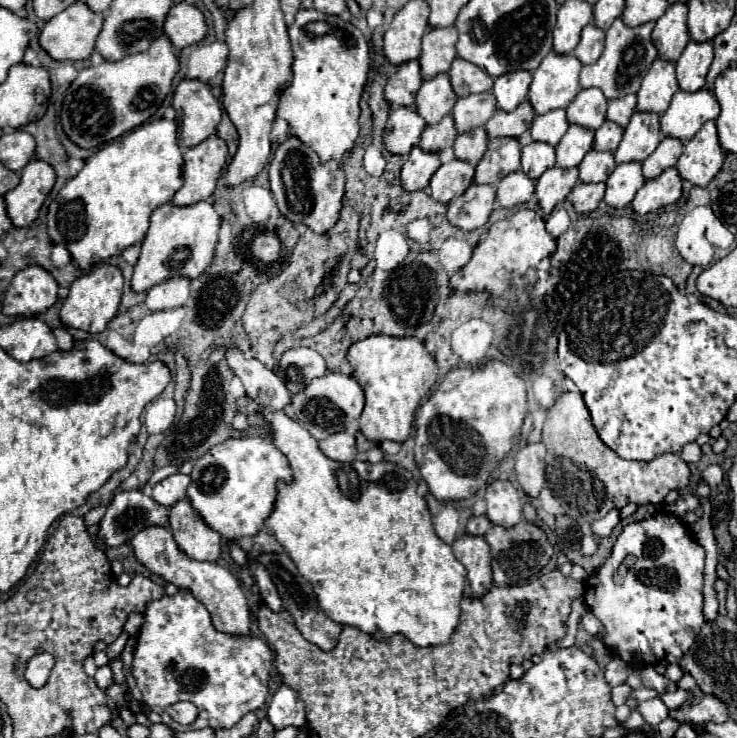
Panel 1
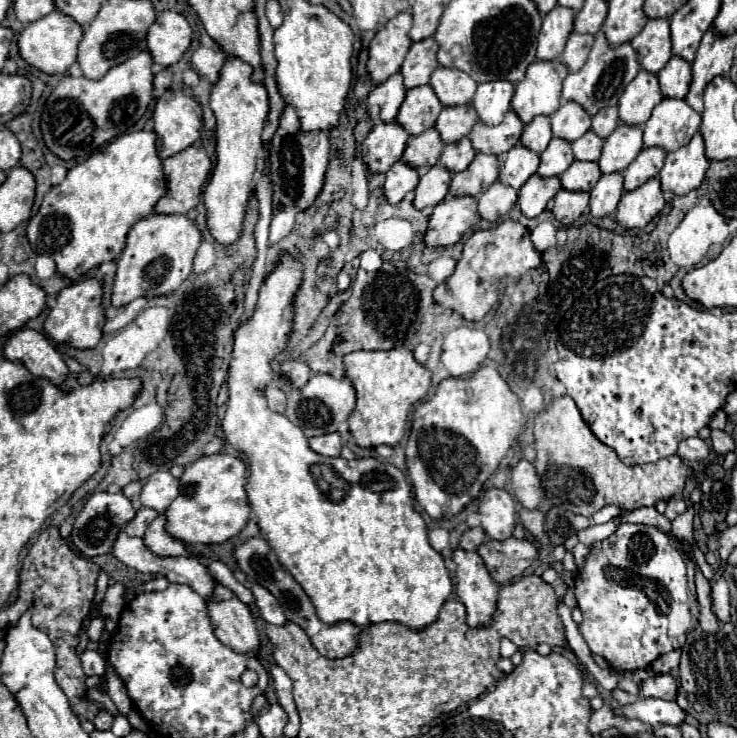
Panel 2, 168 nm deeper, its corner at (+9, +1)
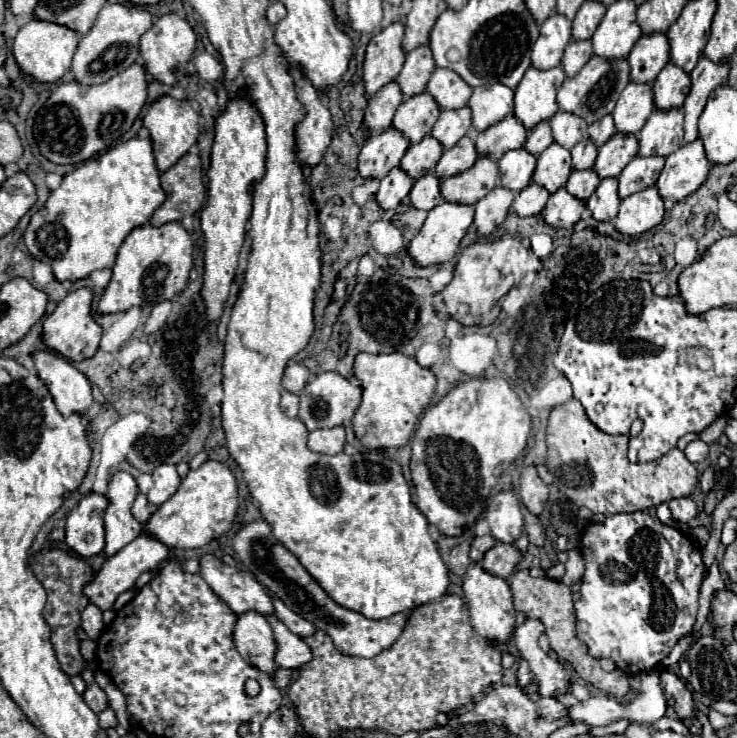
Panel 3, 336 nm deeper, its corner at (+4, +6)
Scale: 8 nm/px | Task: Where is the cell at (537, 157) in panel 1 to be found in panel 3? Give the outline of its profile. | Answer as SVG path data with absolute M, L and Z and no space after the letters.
M524 148L510 150L498 160L498 168L500 168L500 186L512 192L520 192L532 180L536 168L536 156L532 156Z

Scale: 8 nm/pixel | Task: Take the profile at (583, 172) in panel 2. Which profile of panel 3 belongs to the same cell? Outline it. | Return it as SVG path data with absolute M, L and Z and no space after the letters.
M574 170L568 178L566 190L574 198L586 202L590 198L590 194L594 194L594 190L598 188L598 182L600 182L600 178L594 170Z

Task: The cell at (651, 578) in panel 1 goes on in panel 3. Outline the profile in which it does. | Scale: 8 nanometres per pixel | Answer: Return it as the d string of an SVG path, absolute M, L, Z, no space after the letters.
M648 512L606 516L604 522L588 524L580 550L586 562L586 572L580 588L582 600L574 602L576 636L588 646L590 656L614 660L628 676L654 668L670 654L684 634L692 632L698 610L698 598L680 584L674 572L678 560L662 536L662 522Z

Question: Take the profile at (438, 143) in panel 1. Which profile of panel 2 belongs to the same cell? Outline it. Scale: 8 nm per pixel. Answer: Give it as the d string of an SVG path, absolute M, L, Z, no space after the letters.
M431 127L429 131L411 137L407 141L407 149L403 153L403 161L407 161L409 165L427 171L429 167L433 167L439 161L439 155L443 151L443 141L439 137L439 131L435 127Z

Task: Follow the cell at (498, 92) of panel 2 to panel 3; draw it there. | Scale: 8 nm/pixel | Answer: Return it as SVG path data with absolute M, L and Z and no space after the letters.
M490 84L474 88L468 108L472 110L472 126L482 132L514 110L514 90L504 84Z

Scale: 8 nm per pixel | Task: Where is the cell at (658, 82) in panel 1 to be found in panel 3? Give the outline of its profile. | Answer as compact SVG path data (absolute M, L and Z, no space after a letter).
M628 84L612 112L618 134L636 136L648 116L654 112L654 94L650 84Z

